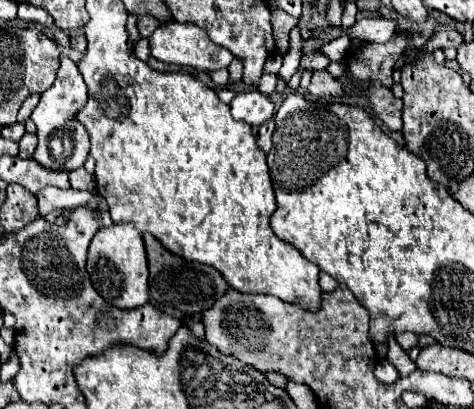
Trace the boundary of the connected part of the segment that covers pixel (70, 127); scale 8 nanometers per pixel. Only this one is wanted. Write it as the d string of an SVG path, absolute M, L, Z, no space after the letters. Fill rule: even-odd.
M62 58L56 82L42 94L40 104L32 112L38 136L38 146L32 158L40 166L50 170L76 170L84 166L90 152L90 140L84 126L76 120L76 114L84 104L86 104L86 84L82 80L82 74L78 72L76 64L70 58Z

